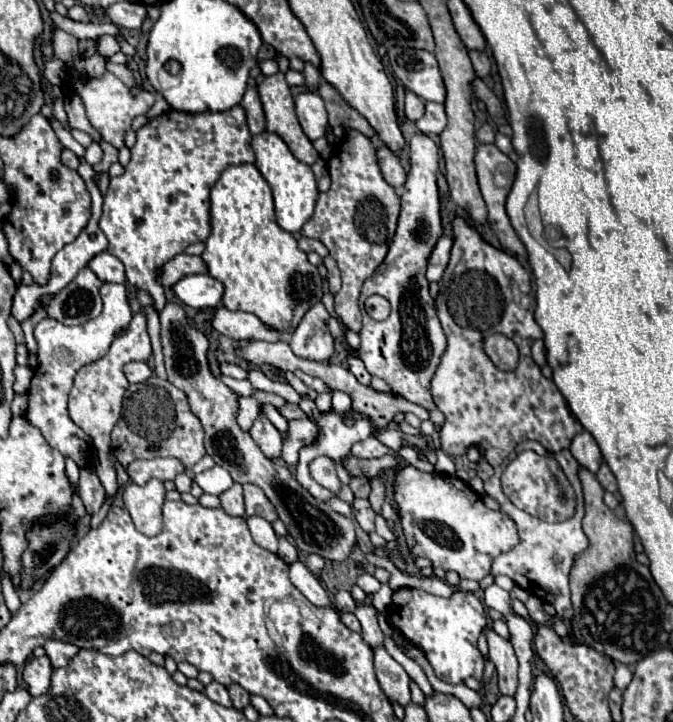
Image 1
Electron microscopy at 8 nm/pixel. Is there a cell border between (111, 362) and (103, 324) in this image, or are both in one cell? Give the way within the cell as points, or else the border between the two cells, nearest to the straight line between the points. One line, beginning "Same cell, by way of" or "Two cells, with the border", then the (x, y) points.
Two cells, with the border (69, 397), (76, 373), (83, 366), (98, 362), (107, 354), (115, 338), (118, 338), (118, 335), (129, 327), (134, 312)

